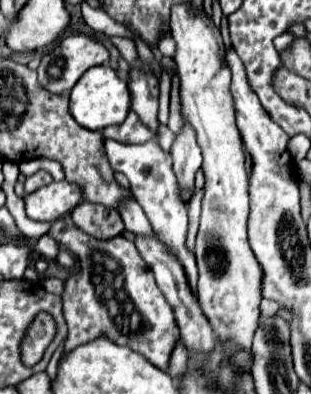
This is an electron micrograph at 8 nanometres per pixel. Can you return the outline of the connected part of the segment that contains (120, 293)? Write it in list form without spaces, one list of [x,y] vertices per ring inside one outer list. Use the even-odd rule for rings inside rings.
[[[70,217],[54,221],[48,235],[62,243],[62,247],[66,247],[80,263],[80,271],[67,278],[61,295],[63,315],[68,323],[68,341],[64,349],[72,349],[72,345],[92,341],[92,337],[106,333],[114,343],[128,345],[136,353],[144,355],[152,365],[166,369],[180,331],[172,317],[172,307],[164,301],[152,271],[146,271],[144,259],[136,251],[134,243],[122,235],[96,239],[76,229]],[[96,267],[102,271],[100,275],[96,273]]]

